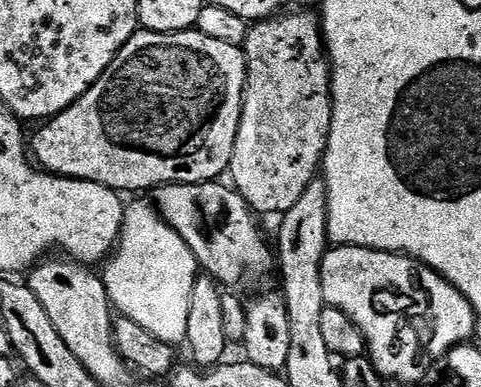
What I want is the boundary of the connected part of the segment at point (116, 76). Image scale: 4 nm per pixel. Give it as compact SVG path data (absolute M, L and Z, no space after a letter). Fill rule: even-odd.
M138 30L134 36L129 39L127 46L123 46L115 54L115 58L111 62L111 66L107 66L107 70L103 70L103 74L99 79L93 83L91 90L87 90L87 94L83 94L74 104L67 106L67 110L63 110L57 116L50 116L48 120L44 121L40 125L41 128L37 133L32 133L31 136L31 156L34 161L44 171L51 172L55 176L69 176L73 180L86 180L87 182L95 182L96 184L102 184L108 188L113 189L118 194L126 194L125 192L137 192L133 194L145 194L150 190L156 190L161 187L162 184L202 184L208 180L217 180L224 177L229 170L229 163L231 162L231 154L235 150L235 134L239 134L239 118L241 117L241 111L243 110L243 94L245 93L245 53L236 44L228 44L227 42L219 42L215 38L207 38L207 34L198 32L196 30L190 30L187 32L146 32L144 30Z

